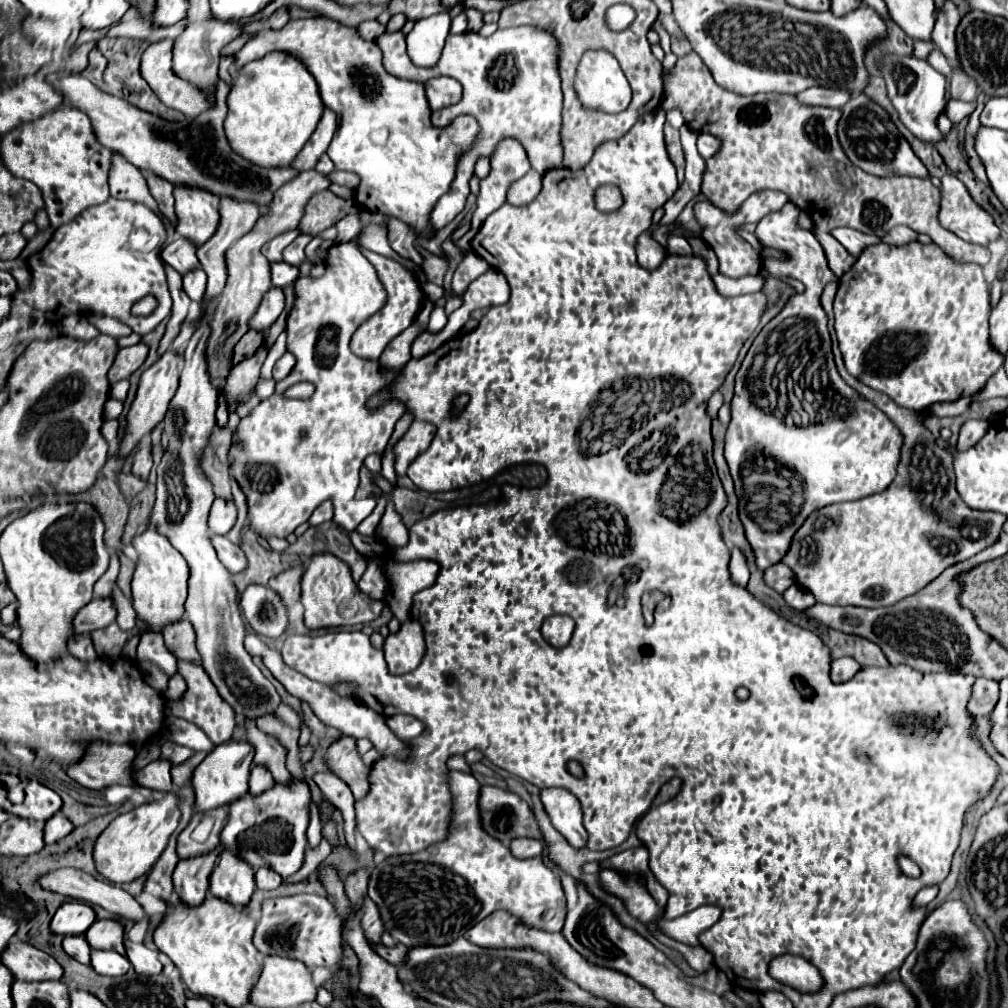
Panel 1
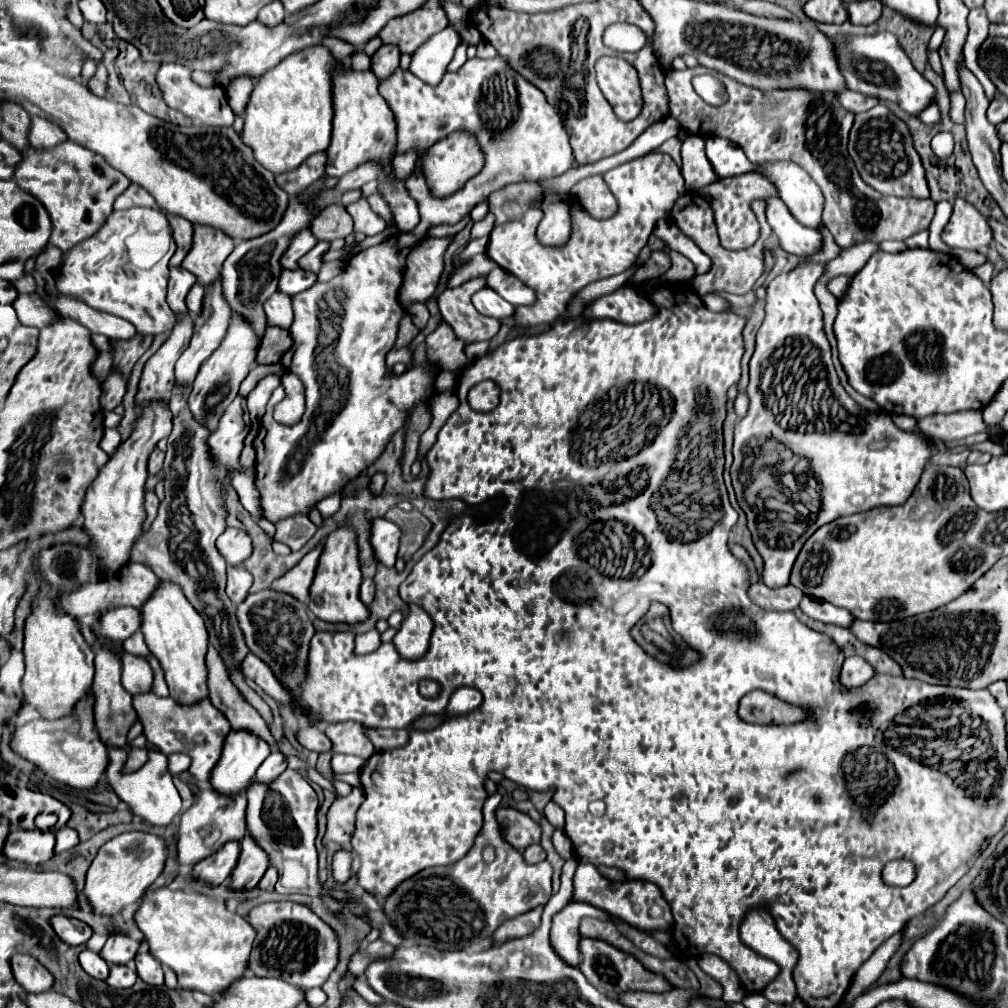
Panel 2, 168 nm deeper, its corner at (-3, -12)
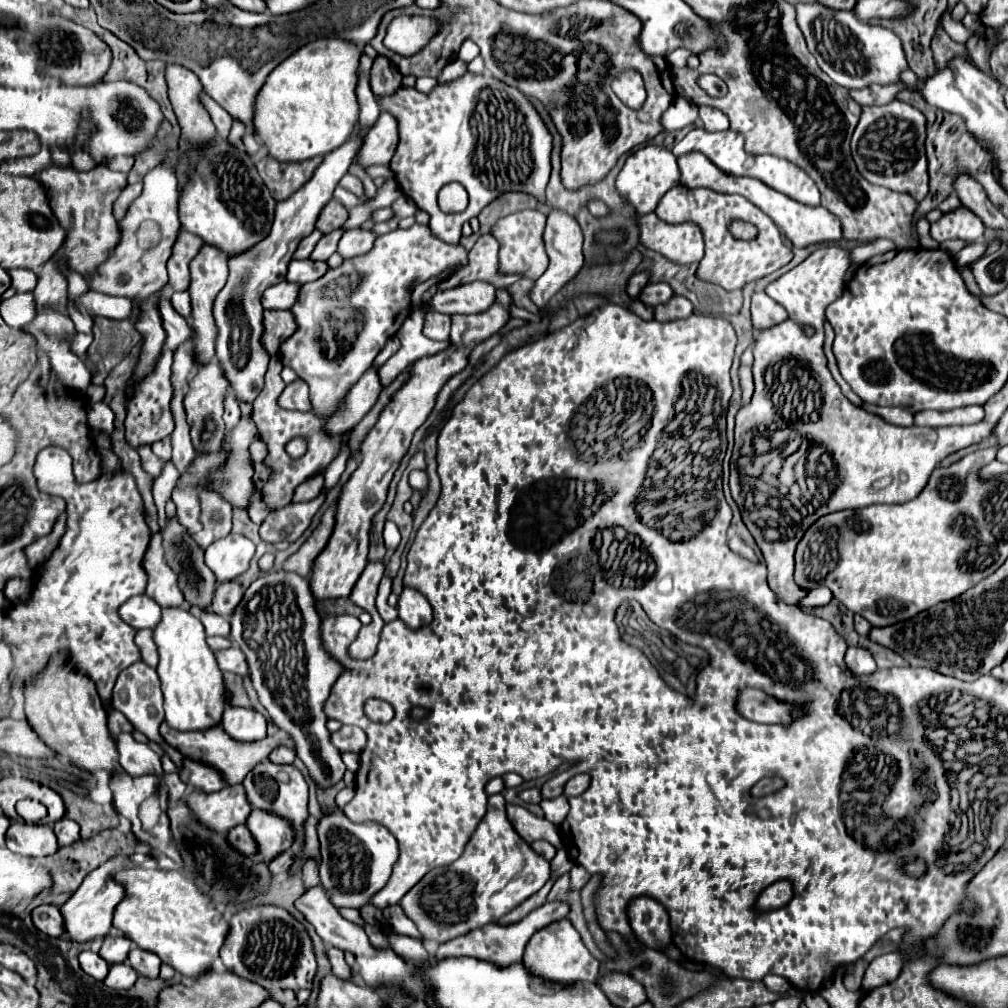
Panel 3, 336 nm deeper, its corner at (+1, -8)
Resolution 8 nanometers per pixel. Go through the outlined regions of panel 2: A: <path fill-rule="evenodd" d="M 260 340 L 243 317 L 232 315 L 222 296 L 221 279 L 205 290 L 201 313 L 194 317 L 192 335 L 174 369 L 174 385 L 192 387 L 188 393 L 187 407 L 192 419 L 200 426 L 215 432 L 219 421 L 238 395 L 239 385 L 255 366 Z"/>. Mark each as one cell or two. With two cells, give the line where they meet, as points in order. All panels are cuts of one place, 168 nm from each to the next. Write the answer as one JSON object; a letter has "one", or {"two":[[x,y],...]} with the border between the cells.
{"A":{"two":[[232,315],[222,341],[202,362],[191,384],[192,386]]}}

